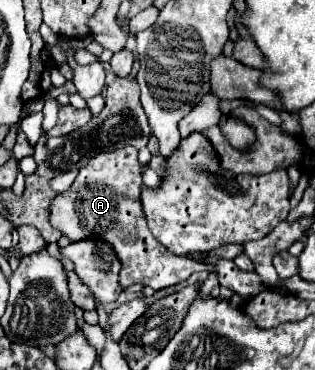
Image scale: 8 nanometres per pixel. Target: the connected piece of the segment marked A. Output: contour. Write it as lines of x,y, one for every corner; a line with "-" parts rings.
134,146
102,152
94,156
84,168
80,168
80,174
72,184
72,188
54,198
50,210
54,228
62,230
62,234
66,234
72,242
80,238
102,238
104,242
108,242
122,260
122,272
120,272
122,288
142,282
154,290
160,290
184,282
192,272
216,270
220,276
220,286
238,292
240,296
244,296
244,300
250,300
250,296
256,296
258,292
266,290
256,272
240,272
236,264
230,260
220,260
216,266
206,266
188,256
184,258
176,256
152,236
140,204
142,164
138,162
136,152
138,150

